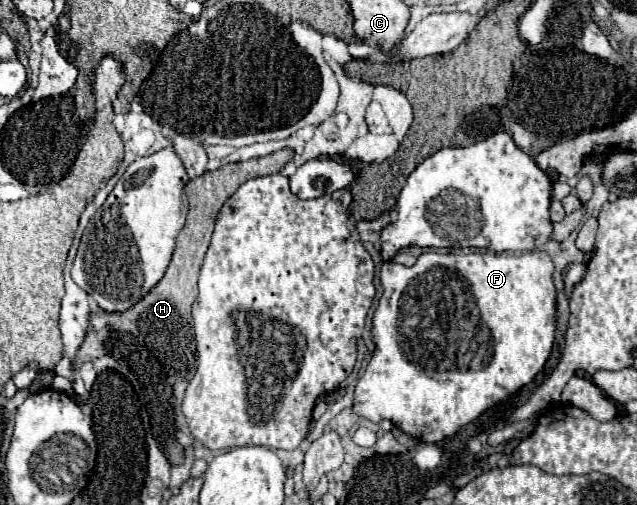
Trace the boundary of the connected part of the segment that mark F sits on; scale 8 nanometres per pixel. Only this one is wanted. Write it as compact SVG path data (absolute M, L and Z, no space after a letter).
M470 248L463 253L437 253L437 251L427 251L417 257L413 267L397 265L393 261L383 263L381 267L381 285L383 285L383 295L379 299L379 305L373 313L373 343L375 351L373 357L367 365L365 375L359 379L355 387L355 401L353 401L353 411L373 423L379 423L383 419L389 419L395 427L399 427L403 433L427 441L427 443L437 443L449 435L455 435L459 427L471 423L477 419L485 409L493 407L495 403L507 399L515 391L519 391L523 385L531 383L533 377L543 369L551 347L555 341L555 285L551 279L551 257L545 251L527 251L522 253L495 253L488 249Z

